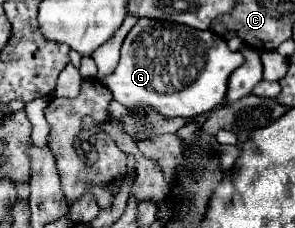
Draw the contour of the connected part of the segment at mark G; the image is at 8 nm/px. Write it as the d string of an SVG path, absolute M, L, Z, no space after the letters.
M139 19L135 27L127 33L123 47L121 47L121 59L117 69L105 77L105 87L111 87L115 101L121 105L135 109L135 107L151 107L159 111L163 117L197 117L203 115L217 105L223 103L225 91L227 91L227 79L233 69L241 67L245 63L245 57L239 51L229 51L223 37L211 33L211 31L197 31L187 25L169 23L169 21L155 21L155 19Z

